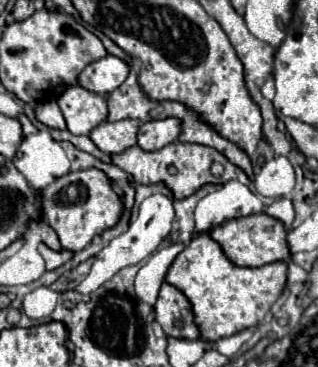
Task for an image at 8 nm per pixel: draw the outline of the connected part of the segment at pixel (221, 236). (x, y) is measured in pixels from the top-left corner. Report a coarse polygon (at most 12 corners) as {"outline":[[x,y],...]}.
{"outline":[[266,213],[210,231],[240,267],[290,259],[284,223]]}

